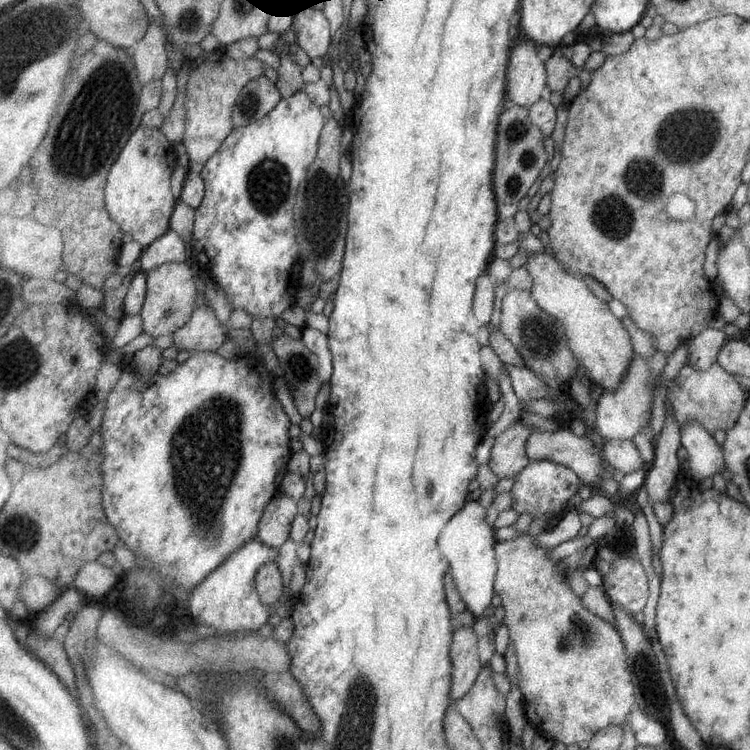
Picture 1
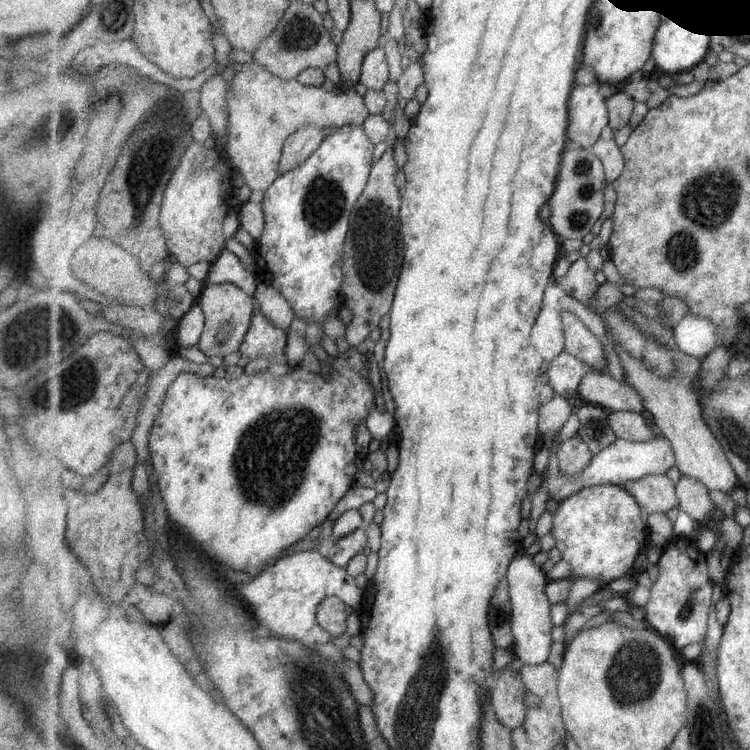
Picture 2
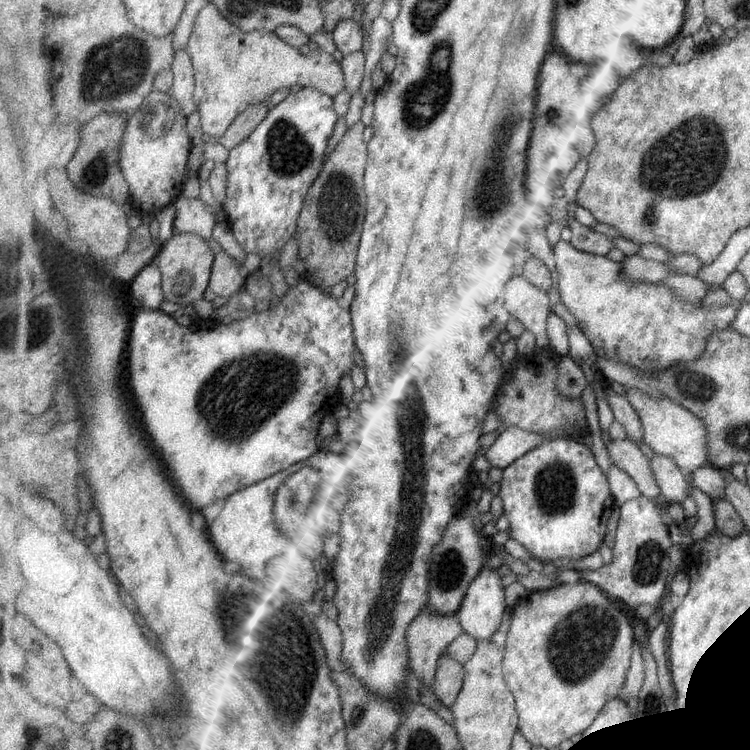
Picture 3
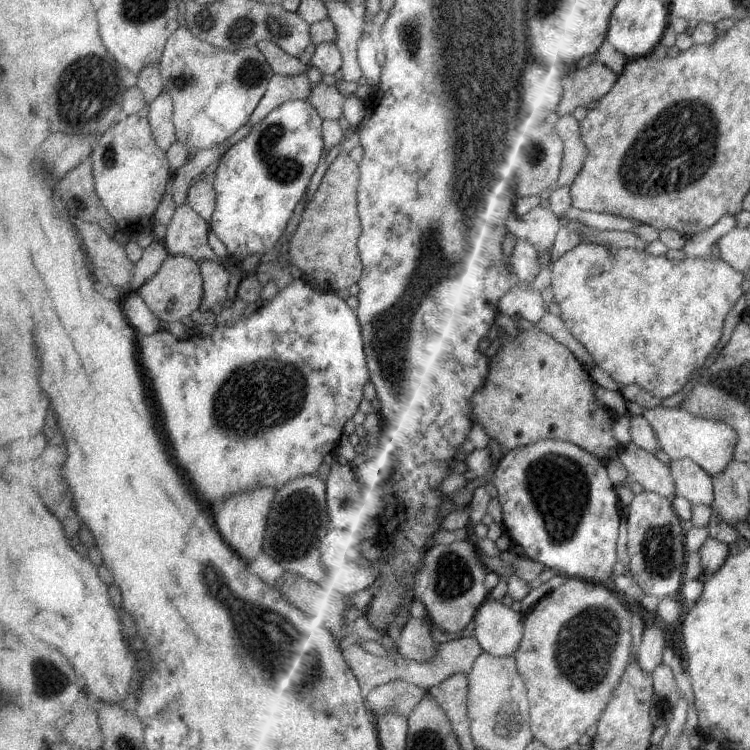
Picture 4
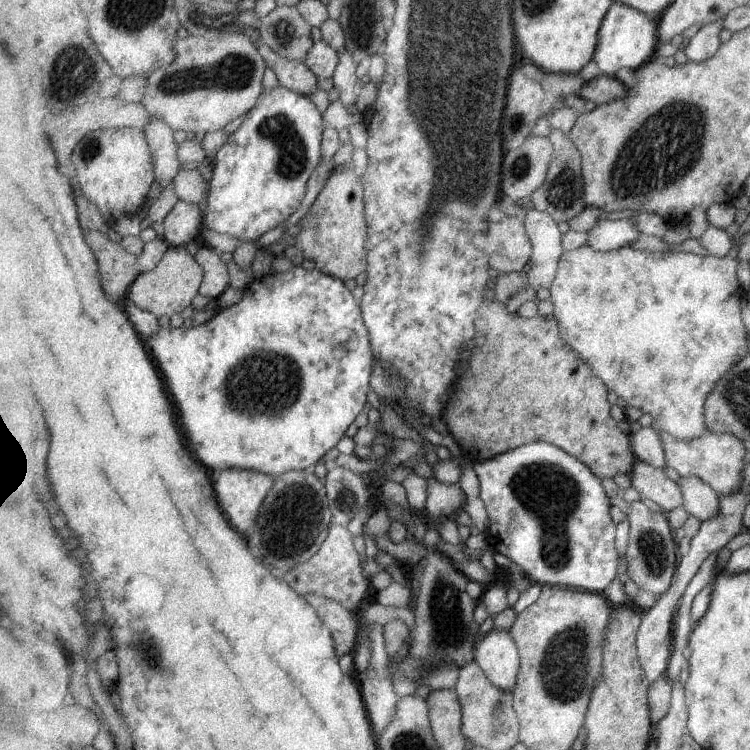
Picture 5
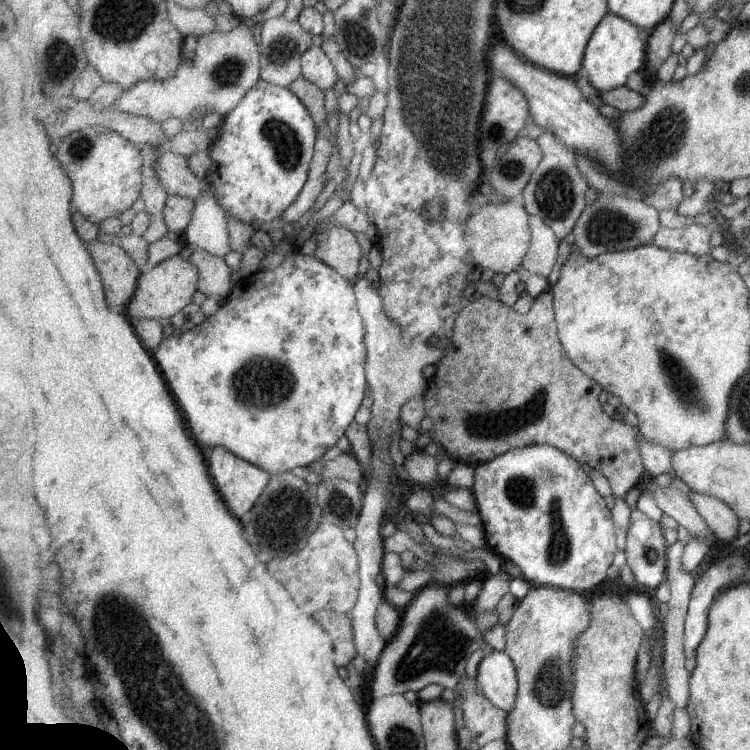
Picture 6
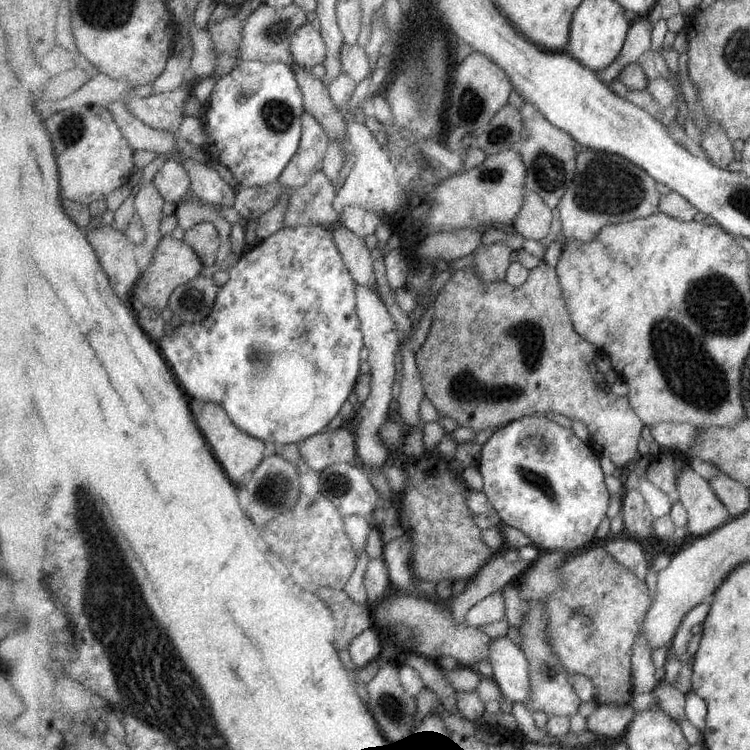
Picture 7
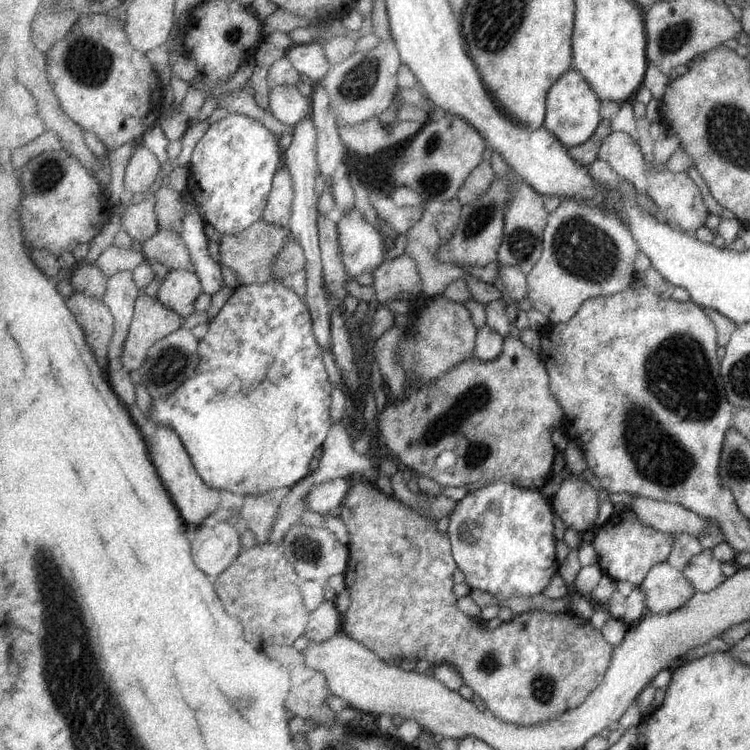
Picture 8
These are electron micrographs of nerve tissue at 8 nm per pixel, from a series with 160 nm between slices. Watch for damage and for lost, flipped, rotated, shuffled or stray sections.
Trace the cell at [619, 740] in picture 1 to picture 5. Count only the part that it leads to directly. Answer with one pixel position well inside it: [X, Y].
[619, 723]

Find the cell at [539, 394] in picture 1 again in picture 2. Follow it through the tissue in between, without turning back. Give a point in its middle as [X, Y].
[627, 425]

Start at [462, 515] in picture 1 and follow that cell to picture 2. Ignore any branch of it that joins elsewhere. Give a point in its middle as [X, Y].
[533, 612]

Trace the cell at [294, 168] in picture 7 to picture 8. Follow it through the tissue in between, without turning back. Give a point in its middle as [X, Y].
[278, 211]

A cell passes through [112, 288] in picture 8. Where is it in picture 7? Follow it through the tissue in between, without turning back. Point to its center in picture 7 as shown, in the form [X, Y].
[149, 204]

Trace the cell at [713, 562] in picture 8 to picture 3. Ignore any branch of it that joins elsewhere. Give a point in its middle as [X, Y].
[676, 485]

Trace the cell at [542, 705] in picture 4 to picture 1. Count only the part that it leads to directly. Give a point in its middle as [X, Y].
[574, 668]

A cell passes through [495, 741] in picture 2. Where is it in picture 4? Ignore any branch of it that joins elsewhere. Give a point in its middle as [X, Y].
[416, 642]

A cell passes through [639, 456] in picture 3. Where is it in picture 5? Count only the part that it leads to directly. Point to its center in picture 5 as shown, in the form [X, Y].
[652, 482]

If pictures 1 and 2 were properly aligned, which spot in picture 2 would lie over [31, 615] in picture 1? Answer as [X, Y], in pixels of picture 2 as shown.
[94, 639]

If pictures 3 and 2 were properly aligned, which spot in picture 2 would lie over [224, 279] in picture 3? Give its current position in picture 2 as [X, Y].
[253, 325]

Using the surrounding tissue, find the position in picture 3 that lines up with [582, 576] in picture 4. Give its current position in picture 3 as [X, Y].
[566, 578]

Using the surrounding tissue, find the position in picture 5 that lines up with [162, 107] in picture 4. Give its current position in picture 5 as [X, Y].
[164, 102]

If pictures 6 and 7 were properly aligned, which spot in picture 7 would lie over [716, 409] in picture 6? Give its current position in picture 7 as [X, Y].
[717, 374]

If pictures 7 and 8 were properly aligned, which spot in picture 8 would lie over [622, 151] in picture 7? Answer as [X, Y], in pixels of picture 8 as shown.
[602, 220]

